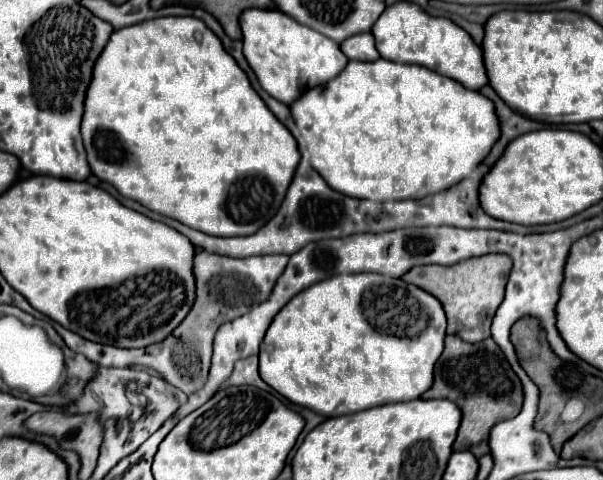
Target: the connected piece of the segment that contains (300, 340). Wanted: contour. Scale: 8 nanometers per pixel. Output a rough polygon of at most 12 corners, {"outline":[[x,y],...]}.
{"outline":[[377,273],[295,295],[261,379],[325,417],[433,385],[437,297]]}

